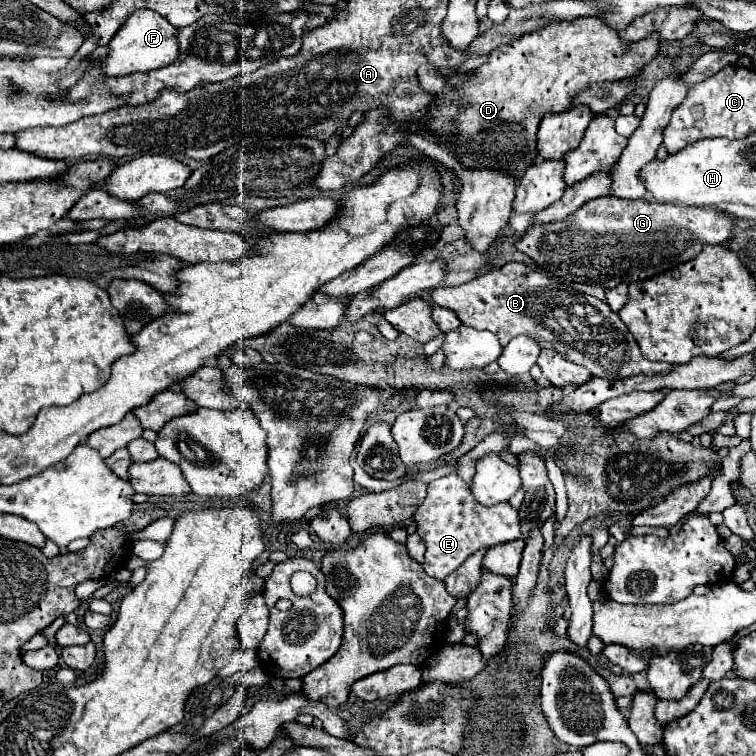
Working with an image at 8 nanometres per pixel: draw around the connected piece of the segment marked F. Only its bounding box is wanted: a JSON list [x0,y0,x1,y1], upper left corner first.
[105,9,179,77]

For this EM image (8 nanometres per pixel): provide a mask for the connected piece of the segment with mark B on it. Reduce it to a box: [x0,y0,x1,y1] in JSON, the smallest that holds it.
[429,263,675,377]

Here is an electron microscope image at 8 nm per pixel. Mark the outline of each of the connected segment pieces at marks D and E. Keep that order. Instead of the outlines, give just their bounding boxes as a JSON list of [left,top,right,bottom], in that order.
[[417,17,659,179],[413,475,521,581]]

